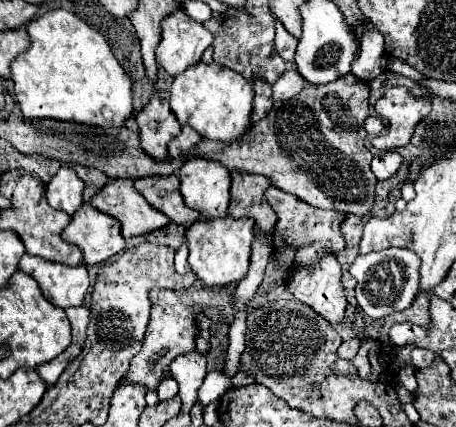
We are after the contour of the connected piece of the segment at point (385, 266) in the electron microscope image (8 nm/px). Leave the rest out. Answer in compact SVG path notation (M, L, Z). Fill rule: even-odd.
M393 247L393 249L379 251L379 253L359 255L355 259L355 263L349 267L349 273L357 281L355 297L359 301L361 311L375 321L381 321L395 311L403 311L403 309L411 307L413 297L419 291L419 275L417 275L419 273L419 261L407 249Z

